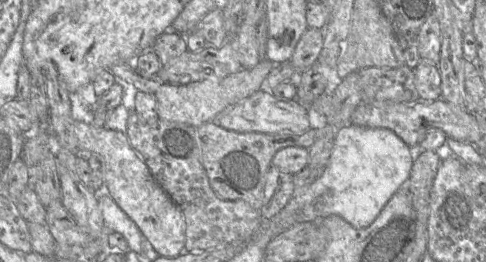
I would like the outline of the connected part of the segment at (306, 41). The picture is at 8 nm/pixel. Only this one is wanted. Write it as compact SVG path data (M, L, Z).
M308 27L302 34L289 61L297 73L305 71L318 61L323 38L324 31L318 28Z

